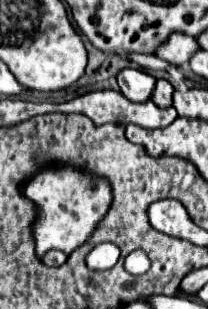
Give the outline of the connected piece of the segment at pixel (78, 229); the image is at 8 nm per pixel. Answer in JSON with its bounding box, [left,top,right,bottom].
[26,167,110,266]

